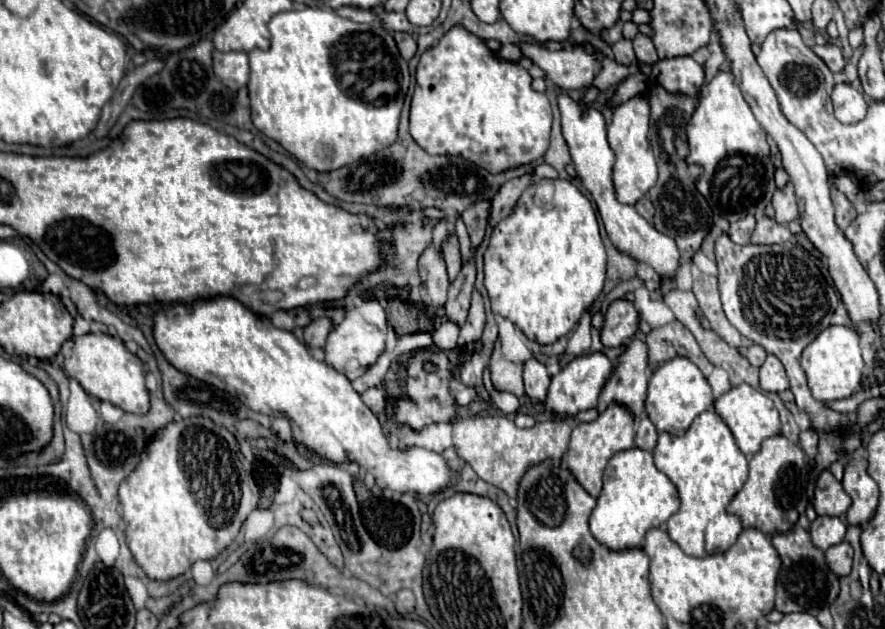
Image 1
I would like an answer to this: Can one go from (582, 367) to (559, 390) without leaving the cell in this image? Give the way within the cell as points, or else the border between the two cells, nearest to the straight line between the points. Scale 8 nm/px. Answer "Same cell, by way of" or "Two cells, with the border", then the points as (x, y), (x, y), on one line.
Same cell, by way of (580, 377), (558, 378)

